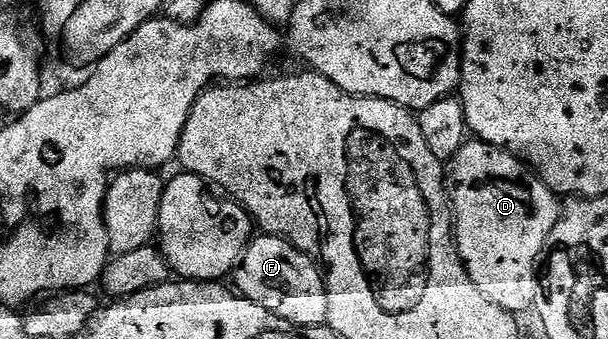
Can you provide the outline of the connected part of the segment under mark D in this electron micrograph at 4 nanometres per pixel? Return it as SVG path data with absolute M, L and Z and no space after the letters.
M478 141L464 143L455 158L450 160L449 183L453 188L455 246L459 248L459 257L463 260L471 283L477 285L477 289L481 289L481 293L485 293L493 305L501 305L501 309L512 313L530 312L539 288L537 268L543 246L561 218L560 196L549 190L522 159L502 147Z

